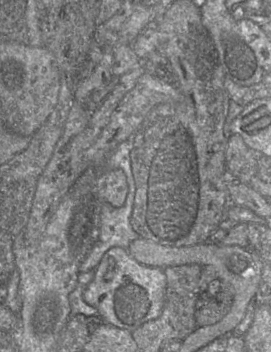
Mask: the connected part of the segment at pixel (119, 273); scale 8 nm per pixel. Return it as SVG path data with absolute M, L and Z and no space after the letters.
M127 248L110 249L95 269L95 277L84 292L84 300L95 307L107 322L129 331L155 320L162 314L167 277L164 269L135 258Z

